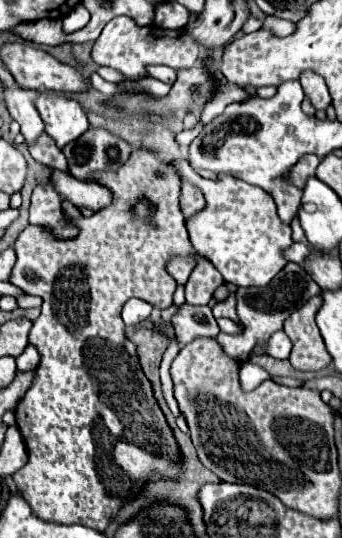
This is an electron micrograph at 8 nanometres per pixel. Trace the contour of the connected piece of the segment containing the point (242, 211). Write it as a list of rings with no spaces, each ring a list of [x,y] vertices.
[[[175,160],[173,164],[177,164],[183,180],[193,180],[193,184],[203,190],[207,200],[205,208],[187,220],[187,232],[193,246],[191,254],[171,256],[167,260],[165,268],[173,280],[177,284],[185,284],[197,264],[197,258],[205,258],[229,284],[245,288],[267,286],[289,264],[289,260],[283,256],[283,250],[293,244],[291,226],[279,220],[273,198],[265,190],[251,186],[231,174],[219,174],[217,180],[205,180],[193,172],[189,162]]]

